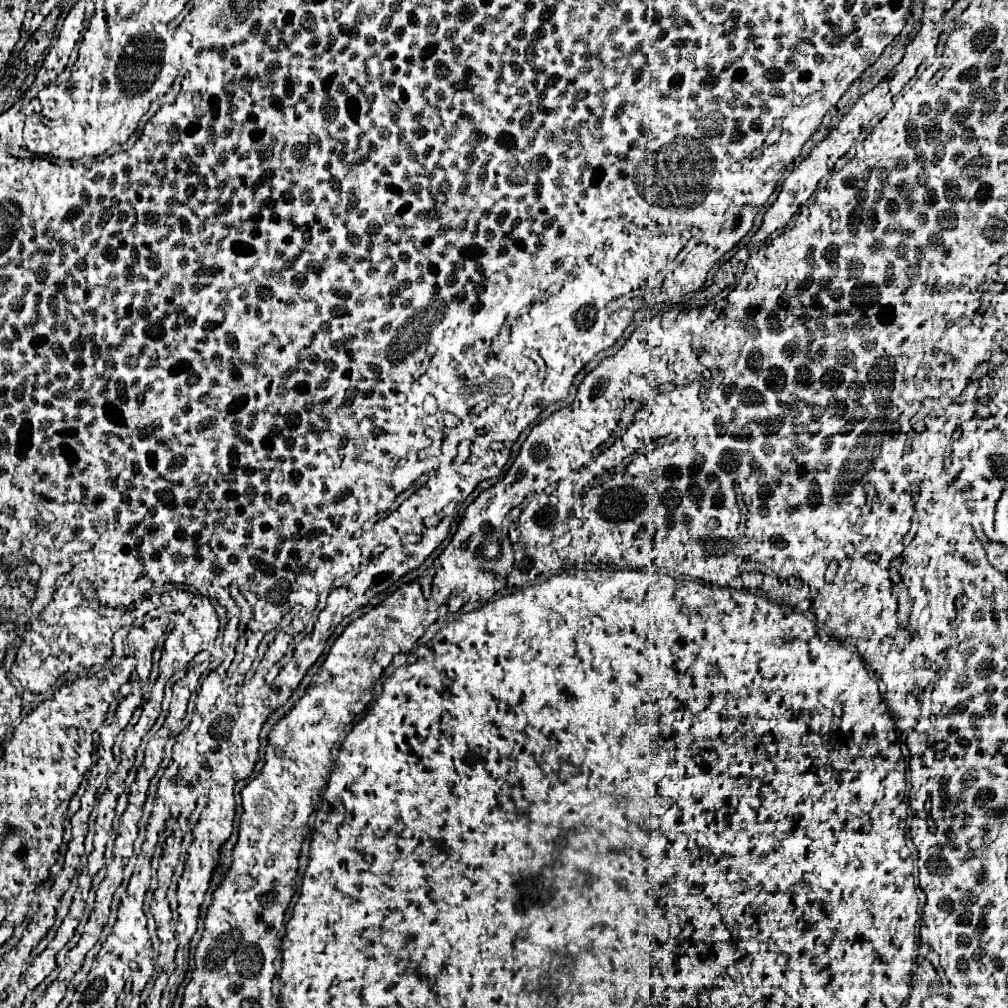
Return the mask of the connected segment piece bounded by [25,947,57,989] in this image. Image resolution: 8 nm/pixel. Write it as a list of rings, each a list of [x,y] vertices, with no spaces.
[[[47,947],[37,958],[29,965],[26,972],[25,982],[30,982],[34,989],[56,968],[56,952]]]

